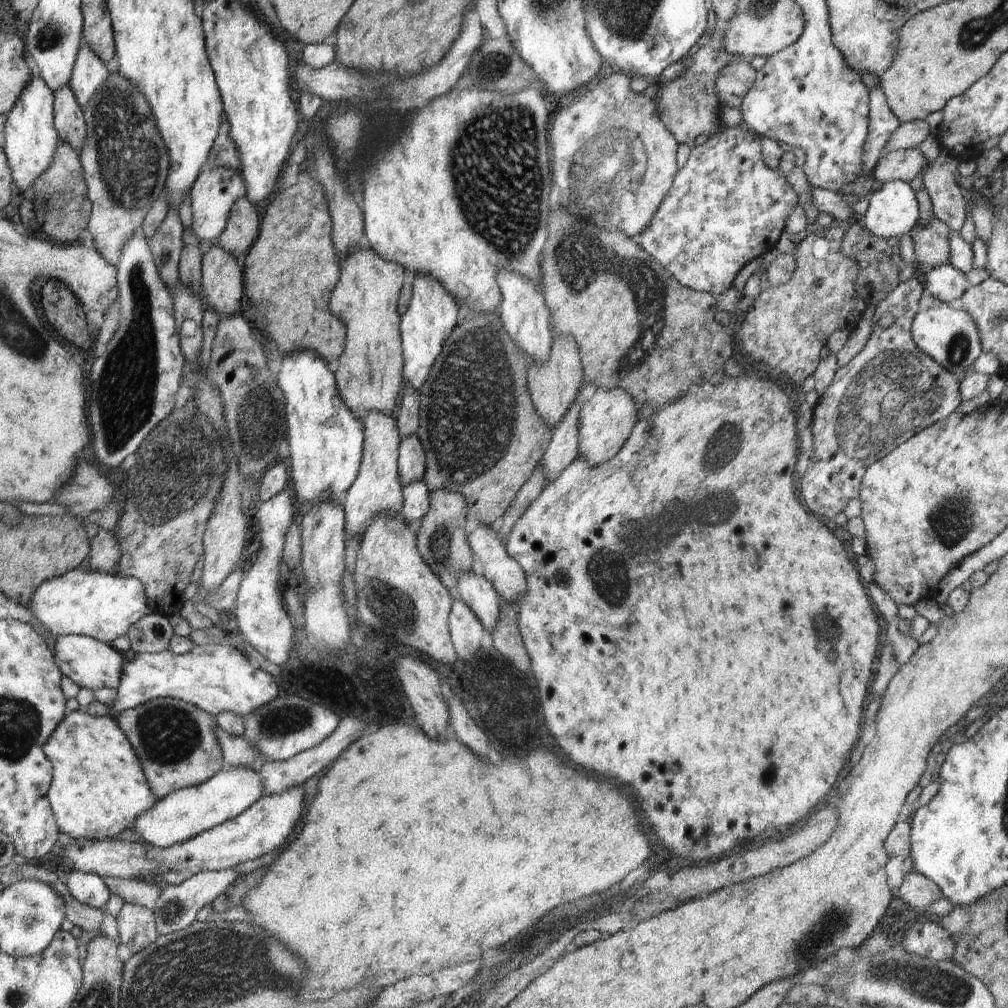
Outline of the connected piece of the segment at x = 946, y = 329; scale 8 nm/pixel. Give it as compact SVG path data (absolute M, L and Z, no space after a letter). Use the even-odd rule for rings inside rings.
M938 302L926 310L920 310L914 316L911 326L912 340L928 356L931 356L940 364L956 374L959 380L963 379L972 370L974 361L982 354L982 342L974 320L964 309L954 309L948 303Z

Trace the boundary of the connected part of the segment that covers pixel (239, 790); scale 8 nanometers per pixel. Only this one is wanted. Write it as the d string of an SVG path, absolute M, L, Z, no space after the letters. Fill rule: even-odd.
M225 766L202 784L172 791L168 796L156 800L150 810L144 810L132 822L131 829L139 834L142 842L154 847L171 847L236 818L260 799L262 794L262 780L256 767Z

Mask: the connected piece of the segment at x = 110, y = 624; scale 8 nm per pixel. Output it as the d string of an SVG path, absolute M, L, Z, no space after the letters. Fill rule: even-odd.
M86 564L42 582L34 590L30 602L22 606L30 610L36 622L40 622L44 640L49 646L57 637L74 634L86 635L110 645L150 612L140 580L91 570Z

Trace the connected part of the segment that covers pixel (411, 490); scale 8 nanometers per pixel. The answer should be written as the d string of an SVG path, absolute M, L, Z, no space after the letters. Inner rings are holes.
M416 480L404 486L402 492L403 507L400 515L406 524L415 529L422 522L422 518L426 518L430 508L428 488L424 480Z

